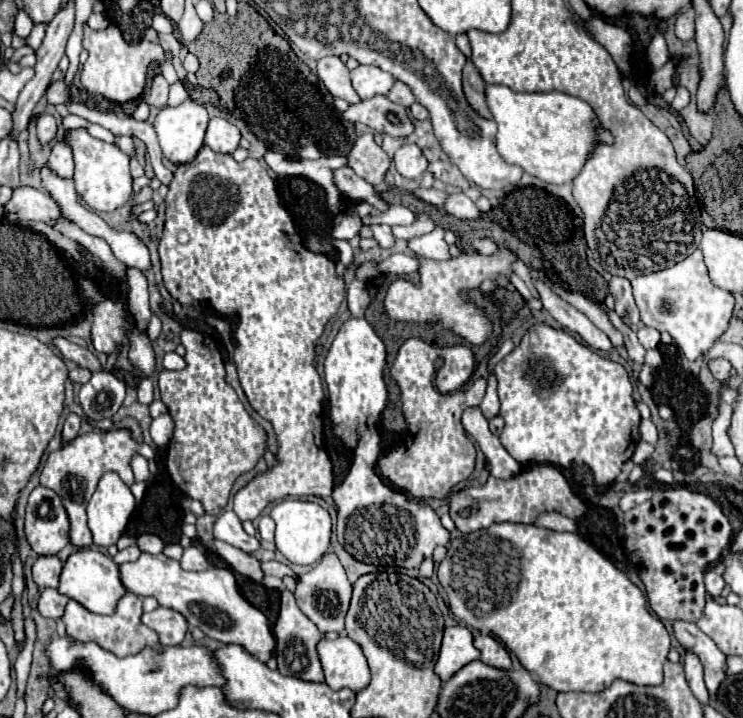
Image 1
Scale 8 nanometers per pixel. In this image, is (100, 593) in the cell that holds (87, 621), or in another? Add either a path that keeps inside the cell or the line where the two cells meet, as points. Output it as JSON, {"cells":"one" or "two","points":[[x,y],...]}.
{"cells":"two","points":[[70,599],[79,602],[89,612],[109,615],[116,610],[121,596],[124,596],[128,591]]}

